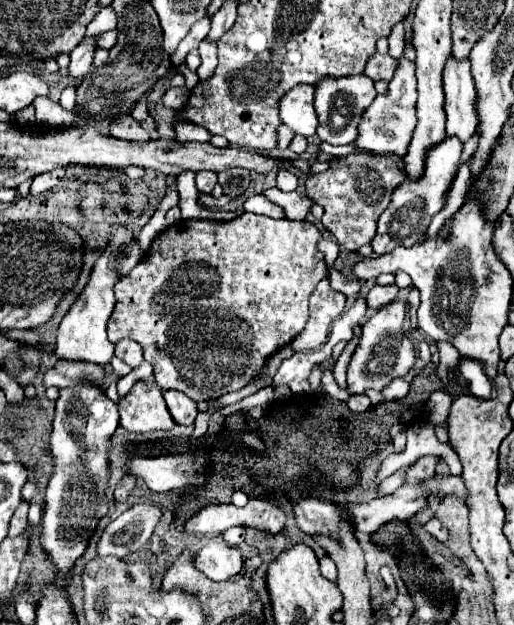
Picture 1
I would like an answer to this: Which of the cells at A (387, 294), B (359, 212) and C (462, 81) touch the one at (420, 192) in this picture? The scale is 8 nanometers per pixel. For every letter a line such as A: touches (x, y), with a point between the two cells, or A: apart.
A: apart
B: touches (386, 208)
C: touches (455, 137)

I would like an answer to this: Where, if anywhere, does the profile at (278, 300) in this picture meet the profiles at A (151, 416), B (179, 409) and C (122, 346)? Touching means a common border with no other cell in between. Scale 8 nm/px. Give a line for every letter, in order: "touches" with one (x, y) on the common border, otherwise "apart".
A: touches (157, 385)
B: touches (182, 393)
C: touches (135, 342)

